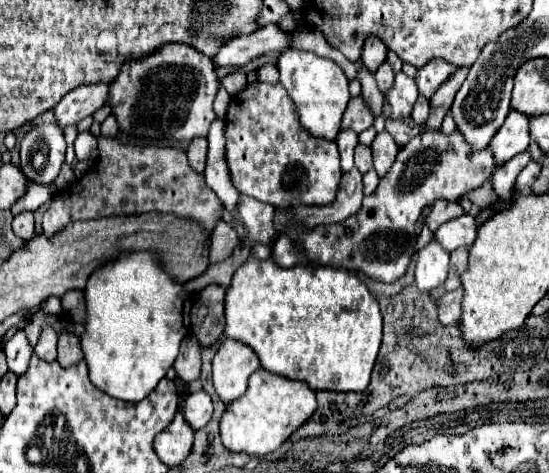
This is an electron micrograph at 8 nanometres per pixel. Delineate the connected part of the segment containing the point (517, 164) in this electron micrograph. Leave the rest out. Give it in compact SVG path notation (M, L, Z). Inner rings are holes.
M525 151L517 157L513 157L511 163L499 165L495 175L493 175L493 189L501 199L511 199L513 191L515 191L515 177L519 175L519 171L531 161L531 153Z

